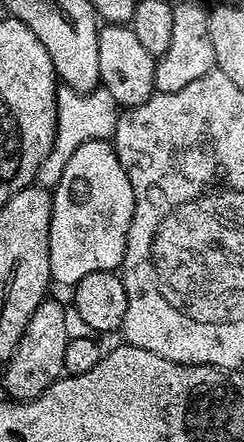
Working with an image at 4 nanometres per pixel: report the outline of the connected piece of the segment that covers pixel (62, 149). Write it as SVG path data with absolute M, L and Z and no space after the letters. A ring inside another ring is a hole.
M67 87L56 91L56 138L50 155L42 163L36 173L36 181L45 187L54 187L62 179L62 171L66 171L66 163L70 163L70 155L82 147L82 143L106 141L116 130L118 106L114 95L102 87L91 89L89 93L79 93Z

